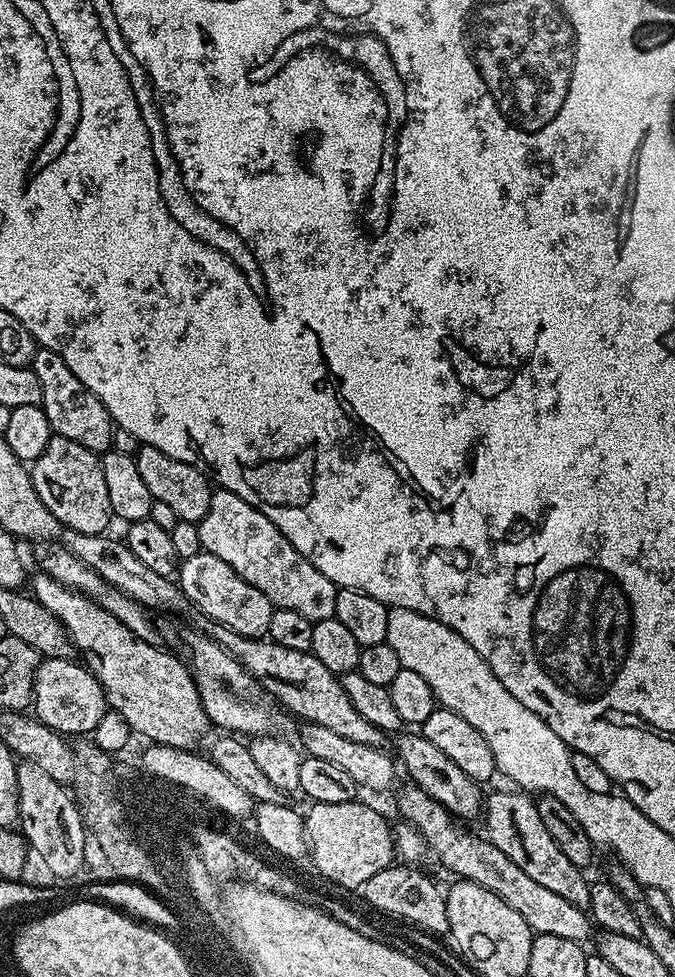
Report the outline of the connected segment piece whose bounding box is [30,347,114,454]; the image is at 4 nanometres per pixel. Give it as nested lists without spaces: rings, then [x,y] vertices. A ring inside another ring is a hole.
[[[37,347],[30,366],[34,374],[38,374],[38,382],[42,382],[42,407],[46,418],[50,418],[53,433],[70,438],[70,442],[78,442],[78,446],[86,446],[86,450],[97,454],[109,451],[114,427],[110,414],[97,396],[74,378],[66,362],[62,362],[54,350]]]

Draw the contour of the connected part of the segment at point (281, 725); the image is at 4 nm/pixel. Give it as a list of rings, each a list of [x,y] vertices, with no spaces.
[[[188,630],[180,640],[179,655],[192,673],[198,694],[209,721],[217,729],[244,738],[255,736],[284,736],[292,728],[293,717],[276,703],[269,692],[243,668],[217,640],[211,640],[203,632]]]

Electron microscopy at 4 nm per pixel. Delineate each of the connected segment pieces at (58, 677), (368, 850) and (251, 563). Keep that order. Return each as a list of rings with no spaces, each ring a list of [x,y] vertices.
[[[63,656],[41,659],[32,683],[30,705],[36,719],[68,738],[80,736],[83,732],[95,733],[98,722],[102,722],[104,713],[109,711],[108,700],[98,678],[94,678],[83,663],[76,661],[75,664],[74,661]]]
[[[359,799],[350,802],[334,802],[333,804],[311,805],[312,809],[303,813],[305,838],[308,839],[308,851],[310,860],[316,863],[316,868],[328,880],[333,880],[340,888],[363,889],[365,882],[374,878],[378,870],[386,870],[393,867],[396,856],[396,841],[394,828],[388,820],[376,808],[368,804],[360,804]]]
[[[213,491],[210,510],[206,510],[199,525],[201,549],[214,554],[214,558],[222,558],[222,562],[227,562],[234,569],[234,574],[262,590],[276,608],[294,610],[313,622],[335,617],[336,584],[330,582],[330,578],[326,578],[326,574],[322,574],[322,570],[314,567],[306,557],[298,554],[282,530],[278,530],[266,514],[250,506],[250,502],[238,498],[238,494],[233,492]]]

